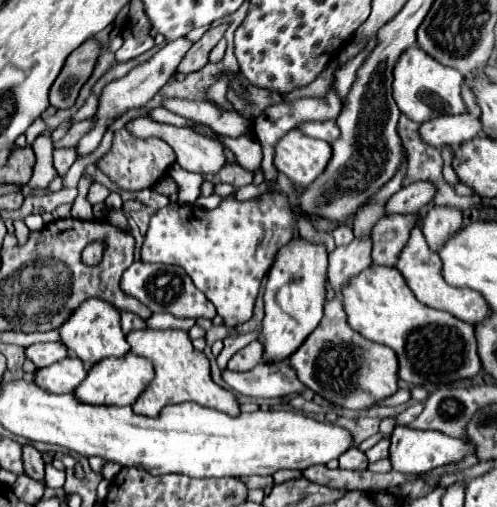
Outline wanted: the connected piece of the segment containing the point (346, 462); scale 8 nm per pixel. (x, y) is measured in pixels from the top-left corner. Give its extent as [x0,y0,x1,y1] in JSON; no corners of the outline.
[338,448,368,470]

